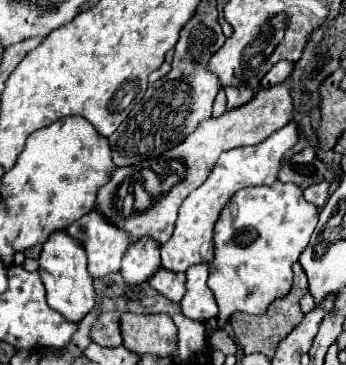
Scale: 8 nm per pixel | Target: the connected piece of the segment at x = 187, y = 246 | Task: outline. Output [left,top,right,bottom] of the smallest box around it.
[161,123,297,273]

